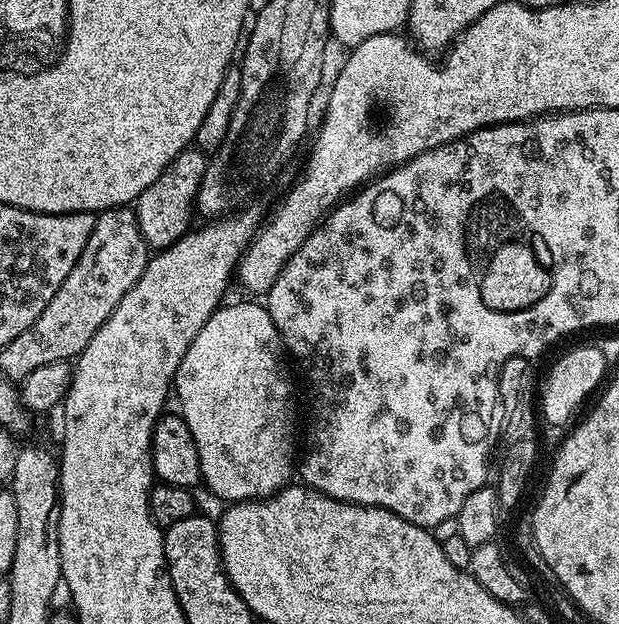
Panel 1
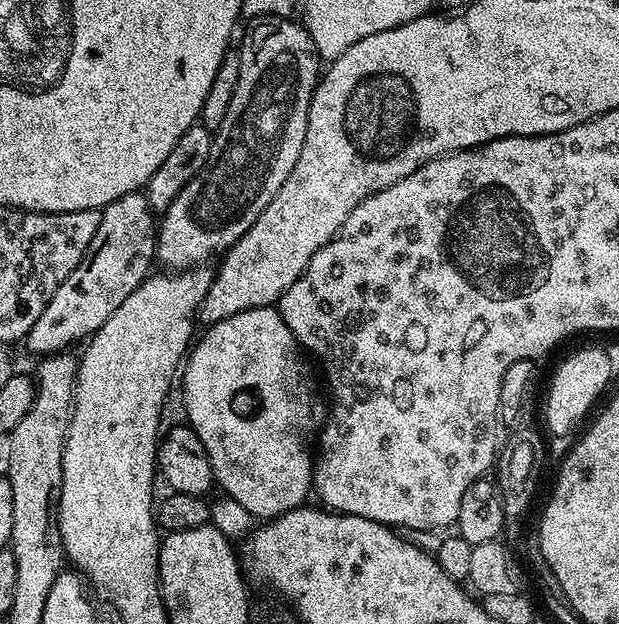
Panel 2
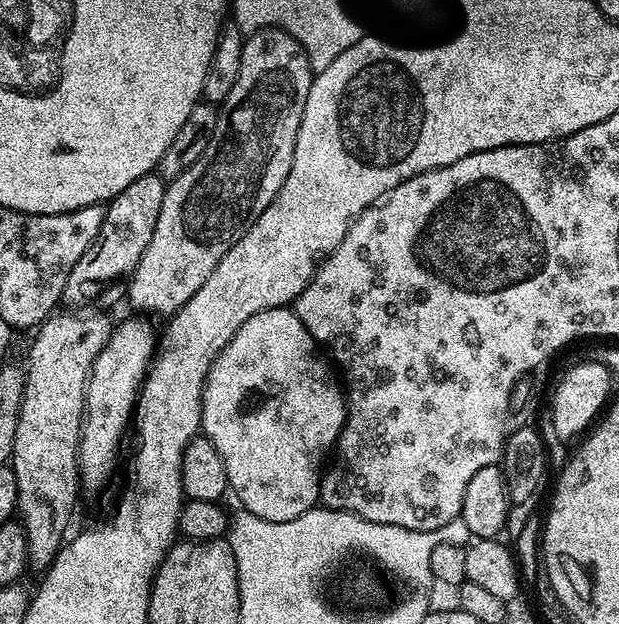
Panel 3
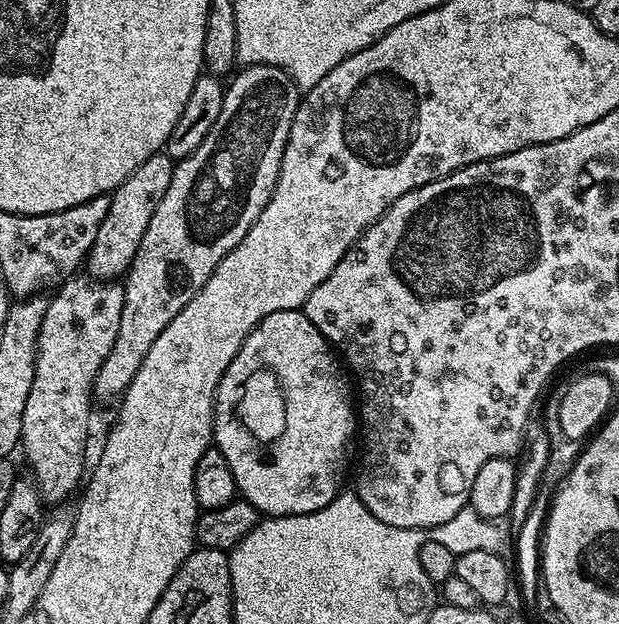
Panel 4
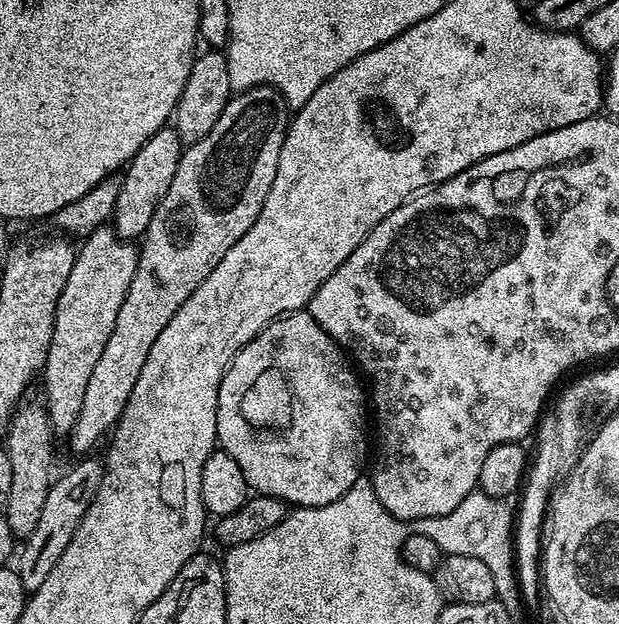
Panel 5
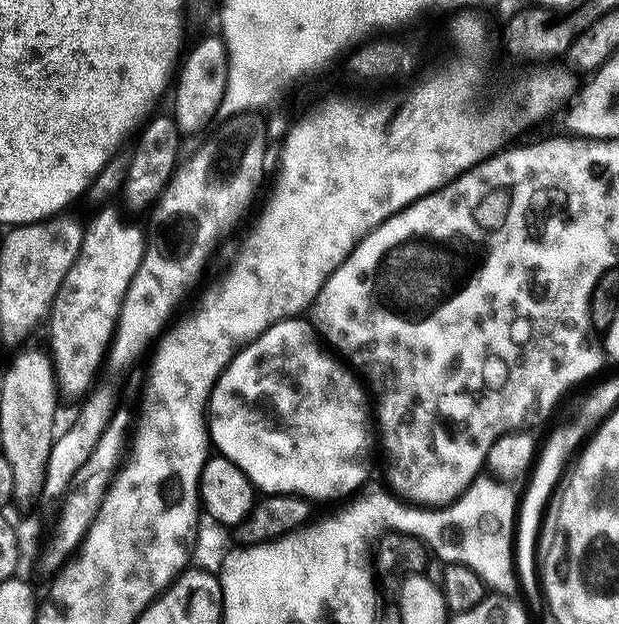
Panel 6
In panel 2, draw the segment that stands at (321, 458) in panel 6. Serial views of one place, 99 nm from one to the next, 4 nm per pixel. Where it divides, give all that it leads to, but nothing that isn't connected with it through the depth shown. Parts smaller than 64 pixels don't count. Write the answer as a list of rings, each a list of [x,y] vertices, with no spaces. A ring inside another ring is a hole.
[[[272,306],[242,310],[230,318],[219,320],[217,324],[211,325],[207,330],[209,332],[201,340],[199,337],[187,353],[186,363],[182,368],[182,380],[184,376],[184,412],[188,415],[186,423],[188,427],[194,430],[194,434],[198,434],[198,438],[206,450],[208,461],[212,467],[212,479],[215,487],[221,488],[219,491],[223,495],[234,498],[234,502],[239,502],[254,518],[281,516],[290,510],[301,507],[307,501],[304,499],[307,498],[308,492],[310,496],[313,491],[314,448],[313,445],[311,448],[308,443],[311,440],[313,443],[314,433],[318,428],[318,420],[316,424],[316,400],[312,397],[312,376],[308,373],[307,362],[303,360],[305,357],[302,355],[300,344],[294,338],[290,326],[286,326],[286,322],[281,318],[279,311]]]

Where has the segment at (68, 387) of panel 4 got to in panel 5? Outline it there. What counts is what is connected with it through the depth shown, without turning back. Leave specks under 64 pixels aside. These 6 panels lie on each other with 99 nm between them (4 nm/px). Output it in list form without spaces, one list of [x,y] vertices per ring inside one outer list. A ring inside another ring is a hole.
[[[111,227],[94,229],[88,236],[83,237],[81,244],[84,245],[78,248],[72,261],[70,278],[66,278],[66,286],[62,286],[62,294],[58,298],[48,357],[42,369],[44,396],[48,399],[48,422],[56,434],[71,433],[72,427],[76,425],[76,419],[82,410],[82,398],[86,396],[86,385],[90,382],[90,374],[94,374],[94,366],[98,366],[98,358],[102,358],[102,350],[106,350],[106,342],[110,342],[114,322],[118,322],[118,310],[124,308],[136,273],[137,245],[121,240]],[[60,380],[64,380],[64,384],[80,384],[80,396],[64,396],[64,400],[60,400]]]

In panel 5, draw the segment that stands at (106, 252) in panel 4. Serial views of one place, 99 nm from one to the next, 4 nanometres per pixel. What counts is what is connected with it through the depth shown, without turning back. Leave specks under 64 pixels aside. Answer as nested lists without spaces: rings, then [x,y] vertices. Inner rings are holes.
[[[165,126],[157,130],[150,139],[134,154],[132,161],[122,172],[118,202],[112,211],[111,227],[117,236],[125,242],[136,242],[143,237],[150,226],[150,218],[154,210],[162,202],[166,190],[170,190],[170,182],[174,182],[174,174],[178,170],[178,162],[182,155],[182,145],[176,137],[176,129]]]

